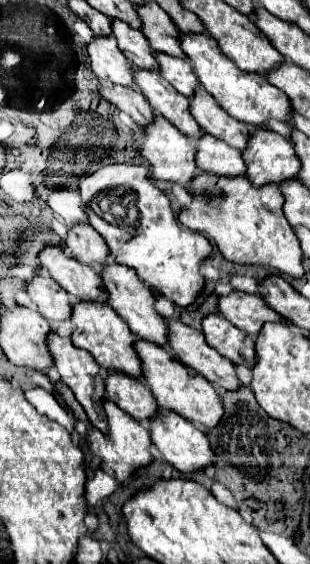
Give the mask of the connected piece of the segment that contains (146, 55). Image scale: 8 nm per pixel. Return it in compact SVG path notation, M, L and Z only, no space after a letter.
M112 19L112 35L116 37L120 51L136 67L152 69L152 71L158 69L158 65L156 65L156 61L152 57L152 47L148 45L146 37L140 31L128 27L128 23L124 23L120 19Z

